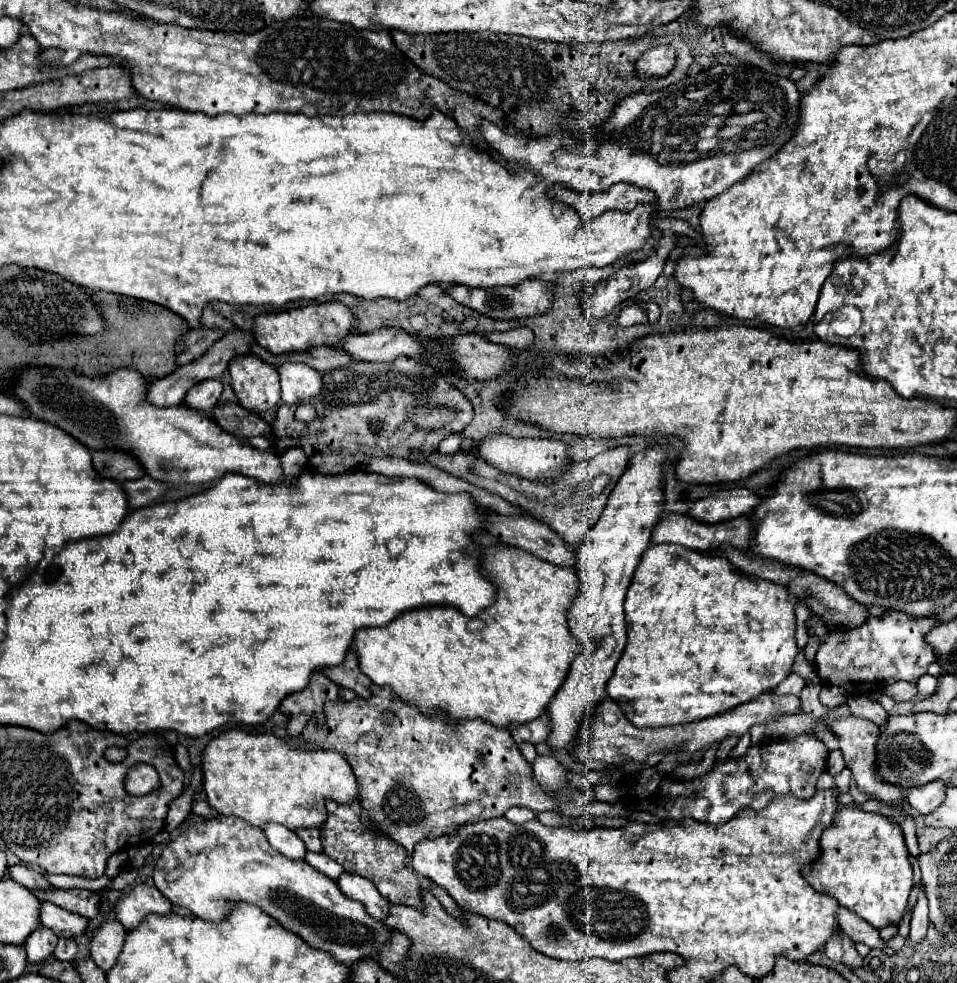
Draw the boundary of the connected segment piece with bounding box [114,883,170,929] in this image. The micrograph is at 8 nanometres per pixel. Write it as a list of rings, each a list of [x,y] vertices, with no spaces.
[[[144,883],[136,885],[130,893],[118,899],[114,907],[116,919],[126,927],[132,929],[138,925],[148,913],[168,913],[170,911],[170,901],[158,893],[158,889],[148,887]]]

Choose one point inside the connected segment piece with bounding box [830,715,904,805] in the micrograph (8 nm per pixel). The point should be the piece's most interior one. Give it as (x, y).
(857, 736)

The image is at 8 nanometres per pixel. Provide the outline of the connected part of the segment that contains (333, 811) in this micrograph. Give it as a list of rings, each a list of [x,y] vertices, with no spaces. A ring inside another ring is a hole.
[[[330,799],[330,801],[326,801],[326,811],[328,811],[328,817],[326,817],[324,825],[320,827],[322,849],[330,859],[338,861],[346,873],[354,873],[354,875],[370,879],[376,885],[376,889],[380,891],[380,895],[386,897],[390,903],[412,905],[418,909],[424,907],[422,899],[420,899],[420,889],[426,887],[450,915],[454,915],[454,917],[460,915],[460,907],[446,891],[442,891],[442,887],[434,885],[430,879],[418,875],[412,869],[410,855],[398,843],[394,843],[388,835],[384,835],[380,831],[368,829],[362,823],[362,819],[360,819],[362,807],[358,801],[352,801],[350,805],[342,805],[342,803]]]

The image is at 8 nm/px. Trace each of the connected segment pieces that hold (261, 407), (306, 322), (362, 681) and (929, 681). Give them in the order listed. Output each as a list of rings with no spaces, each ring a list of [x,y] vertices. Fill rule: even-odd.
[[[246,355],[232,359],[228,373],[232,377],[232,389],[244,409],[260,413],[278,407],[280,377],[276,367],[266,365],[254,355]]]
[[[310,303],[302,309],[290,309],[290,311],[280,311],[280,313],[264,313],[254,319],[254,341],[262,347],[266,347],[270,353],[280,355],[280,353],[294,353],[294,351],[304,351],[310,347],[320,347],[320,345],[336,345],[342,337],[346,337],[354,329],[354,317],[350,309],[346,309],[342,303]],[[324,323],[332,323],[336,335],[330,337],[324,333]]]
[[[350,647],[350,651],[346,653],[346,661],[342,661],[342,665],[336,665],[334,669],[322,669],[328,677],[332,677],[332,681],[340,687],[352,689],[356,695],[360,697],[368,697],[368,687],[372,685],[370,679],[360,671],[354,649]]]
[[[924,675],[924,677],[918,679],[918,691],[920,691],[922,697],[928,697],[928,695],[932,695],[932,693],[936,691],[937,684],[938,679],[936,677],[932,677],[932,675]]]

